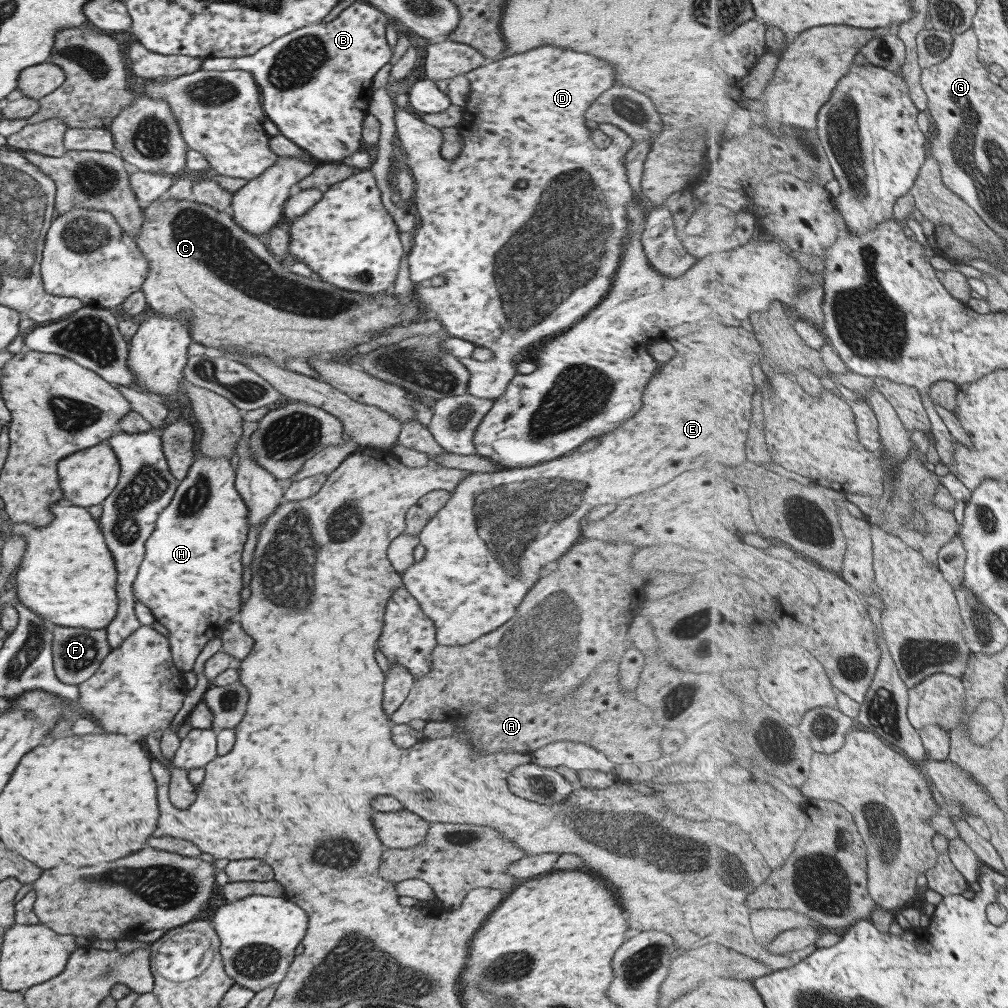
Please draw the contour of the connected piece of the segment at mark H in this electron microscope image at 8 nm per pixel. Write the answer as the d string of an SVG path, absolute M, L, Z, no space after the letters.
M203 457L198 458L188 471L186 478L179 481L175 495L170 502L170 505L160 514L157 519L156 528L154 528L152 534L146 539L145 542L145 558L142 560L142 564L139 566L138 576L136 582L132 584L133 595L137 600L143 602L152 612L156 622L162 624L170 635L168 636L169 645L171 646L171 653L174 664L183 673L190 672L194 666L194 660L201 650L204 648L206 643L215 637L221 636L221 631L225 629L228 624L232 624L233 616L241 611L242 605L240 602L240 592L243 589L242 586L242 554L244 549L244 543L246 542L249 528L247 526L247 510L248 508L244 505L240 494L236 491L235 486L236 473L230 459L228 457Z

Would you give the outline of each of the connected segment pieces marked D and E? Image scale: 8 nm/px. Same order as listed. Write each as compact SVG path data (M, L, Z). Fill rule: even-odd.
M540 46L521 54L505 56L502 60L482 65L465 74L470 81L470 93L462 120L456 126L463 138L461 152L450 160L442 157L442 138L399 138L402 142L402 152L408 156L407 166L410 167L415 183L412 201L416 204L420 216L420 228L413 237L414 244L408 253L408 268L413 284L422 280L442 276L444 284L438 288L429 287L416 292L415 297L421 305L426 307L426 312L433 314L441 321L442 328L452 337L466 339L478 347L486 347L494 352L494 357L488 361L469 360L467 365L470 371L467 392L480 398L496 401L504 394L506 387L517 373L516 364L520 362L522 354L530 348L540 345L558 334L565 332L569 327L582 320L598 303L603 300L611 288L615 272L622 261L624 243L626 243L626 227L628 227L628 212L626 207L633 200L634 192L628 175L626 174L626 156L635 146L635 141L630 136L624 136L623 141L614 142L611 148L600 149L591 139L591 131L586 127L584 112L590 104L600 97L610 86L616 82L616 70L612 64L598 60L596 56L558 48L558 46ZM520 180L528 184L524 188L516 188ZM492 196L500 200L492 208Z
M748 324L738 328L734 328L734 326L720 326L718 328L718 325L712 325L712 328L708 328L706 326L704 330L698 330L696 334L690 334L690 336L684 336L684 338L678 338L678 340L670 342L676 348L678 354L670 362L666 362L654 374L654 378L644 386L640 414L634 414L624 424L620 424L618 428L610 430L608 434L604 434L594 450L588 450L588 452L584 453L578 452L576 449L560 458L534 466L510 467L494 472L474 472L456 486L446 506L424 526L421 534L418 535L421 545L426 550L425 558L415 562L412 567L401 574L405 589L416 598L420 608L422 608L422 612L432 620L438 645L470 644L470 642L474 642L481 636L488 635L508 623L516 614L516 608L522 604L522 600L524 600L529 590L542 577L543 571L547 567L555 565L577 540L583 538L581 528L587 522L587 515L590 514L592 508L604 504L617 504L629 496L654 490L666 484L666 482L670 482L670 479L676 477L676 475L682 474L683 470L690 470L691 467L696 468L698 463L702 465L716 464L716 460L720 462L722 456L724 456L724 462L736 462L738 460L738 446L740 446L740 462L744 464L750 458L750 454L746 454L746 450L750 450L750 430L754 430L754 418L750 418L750 414L754 414L752 412L752 408L754 408L752 402L754 402L754 394L758 394L758 382L754 382L752 364L760 362L760 358L768 355L764 346L762 346L762 342L758 340L758 334L754 330L750 332L750 328Z

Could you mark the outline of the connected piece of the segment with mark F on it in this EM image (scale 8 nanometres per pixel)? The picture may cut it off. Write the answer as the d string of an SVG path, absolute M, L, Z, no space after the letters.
M54 626L52 628L52 654L55 675L64 684L79 685L88 680L111 651L106 629L88 630Z

